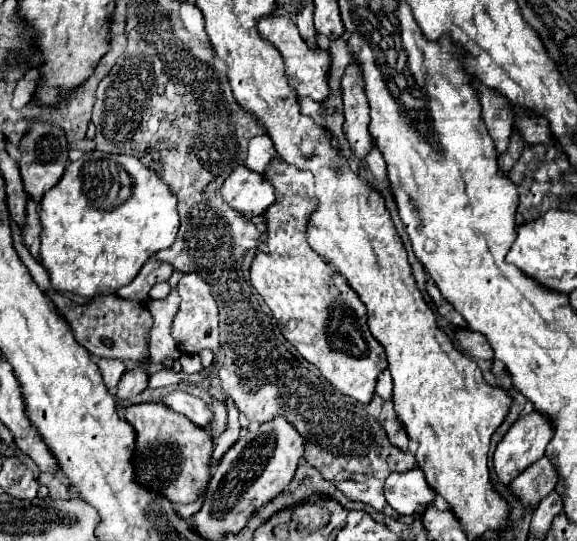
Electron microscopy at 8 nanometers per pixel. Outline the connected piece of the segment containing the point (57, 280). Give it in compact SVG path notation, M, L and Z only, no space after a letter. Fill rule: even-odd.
M100 150L84 152L84 158L70 162L60 182L44 192L38 206L42 226L40 264L48 272L52 288L92 298L96 294L114 294L120 286L130 284L154 252L172 246L180 226L176 204L178 202L170 194L166 182L162 182L152 170L146 170L138 158L106 154Z

